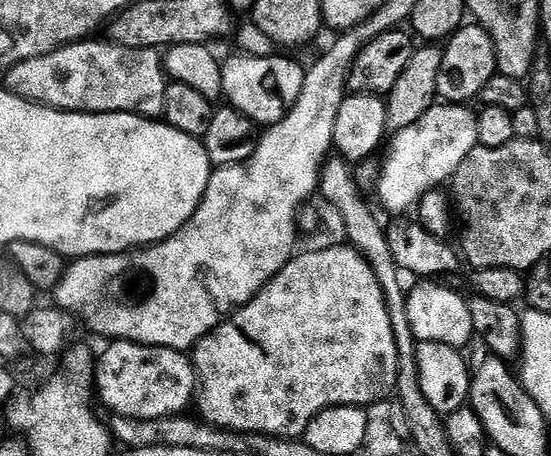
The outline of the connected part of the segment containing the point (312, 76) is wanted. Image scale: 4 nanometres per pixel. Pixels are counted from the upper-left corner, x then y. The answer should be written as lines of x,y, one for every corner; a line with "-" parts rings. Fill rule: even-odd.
326,50
314,61
313,64
308,64
305,80
303,81
303,89
299,93
299,97
295,101
293,108
287,113
287,117
283,117
283,121
272,124
268,128
269,131
260,136
257,141
257,148
255,153
247,161
236,163
230,167
216,168
209,177
209,189
205,196
201,199
201,203
197,206
197,212
190,217
187,222
182,225
180,231
176,231
169,239
165,239
162,243
154,243
144,249
134,250
132,253
122,253
119,255
82,255
74,258
72,262
65,268
65,275
59,281
59,285
55,288
56,306
62,307
65,311
72,311
74,315
83,317
89,322
89,327
97,335
102,335
105,341
124,341
126,343
142,343
148,347
170,347
176,351
188,352
190,349
196,347
197,342
204,337
210,335
216,328
217,324
222,322
223,314
221,315
221,307
217,304
217,299
213,296
213,283
209,280
209,275
234,275
233,291
237,294
237,303
244,305
253,299
259,292
272,281
280,271
289,264
289,260
295,254
293,246
297,243
299,237
299,230
297,226
298,211
310,202
309,199
318,194
318,183
321,179
321,167
323,166
326,157
330,154
333,146
333,134
335,133
335,117
339,117
339,105
343,105
349,86
349,74
355,65
357,59
351,55
349,59
341,61
339,55
331,53
-
133,270
142,271
143,274
149,278
149,283
153,286
153,292
146,297
142,303
120,303
119,300
113,296
113,286
120,281
124,275
129,275

